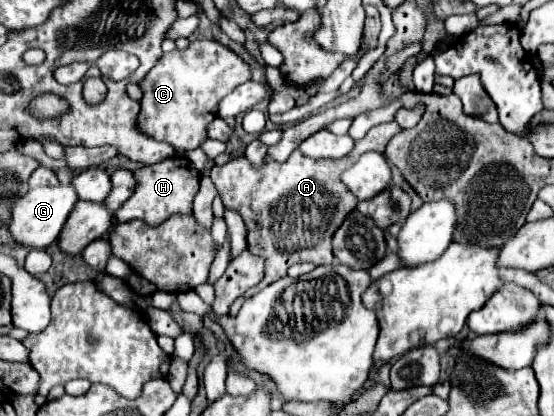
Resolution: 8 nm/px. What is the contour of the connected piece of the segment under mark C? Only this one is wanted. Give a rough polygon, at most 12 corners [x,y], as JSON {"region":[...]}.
{"region":[[213,40],[165,54],[139,84],[139,128],[173,148],[207,138],[249,66]]}

